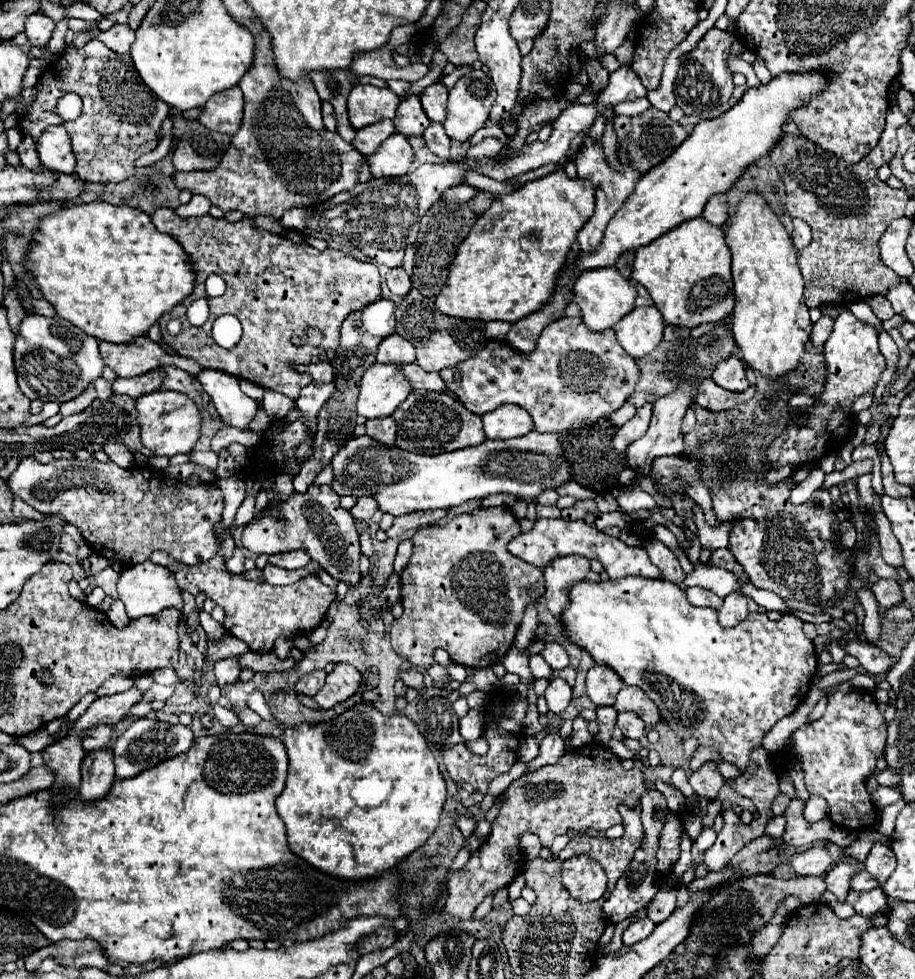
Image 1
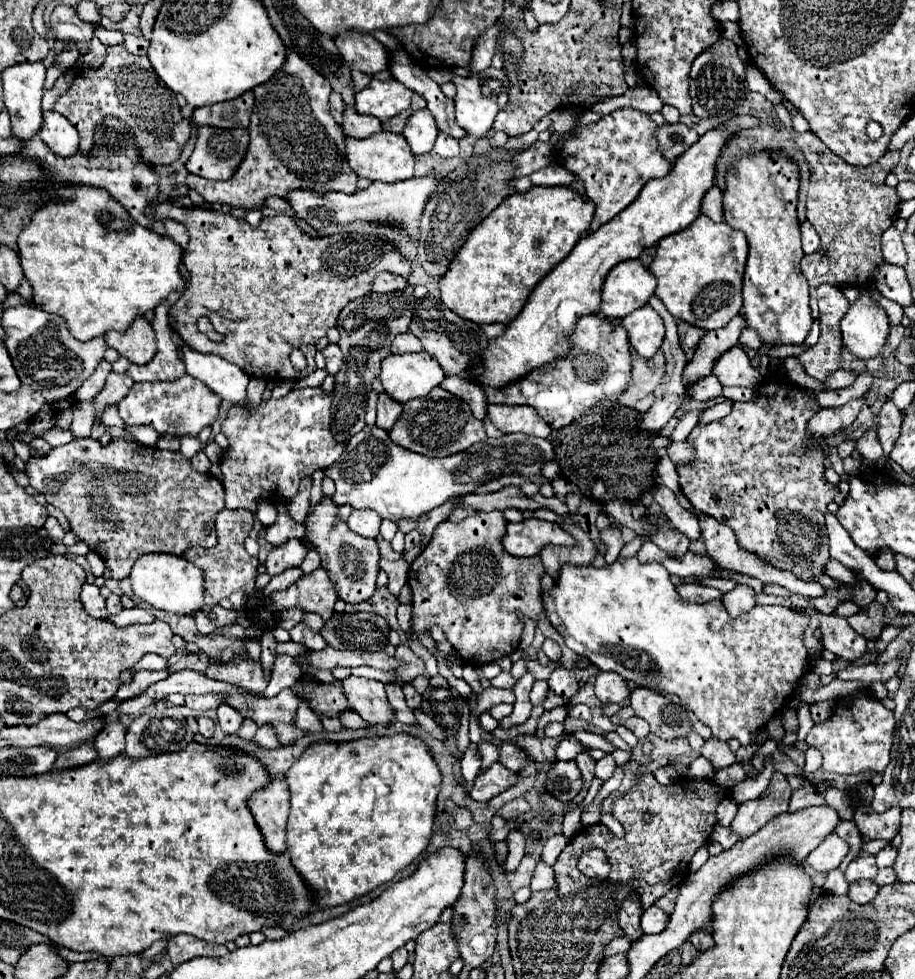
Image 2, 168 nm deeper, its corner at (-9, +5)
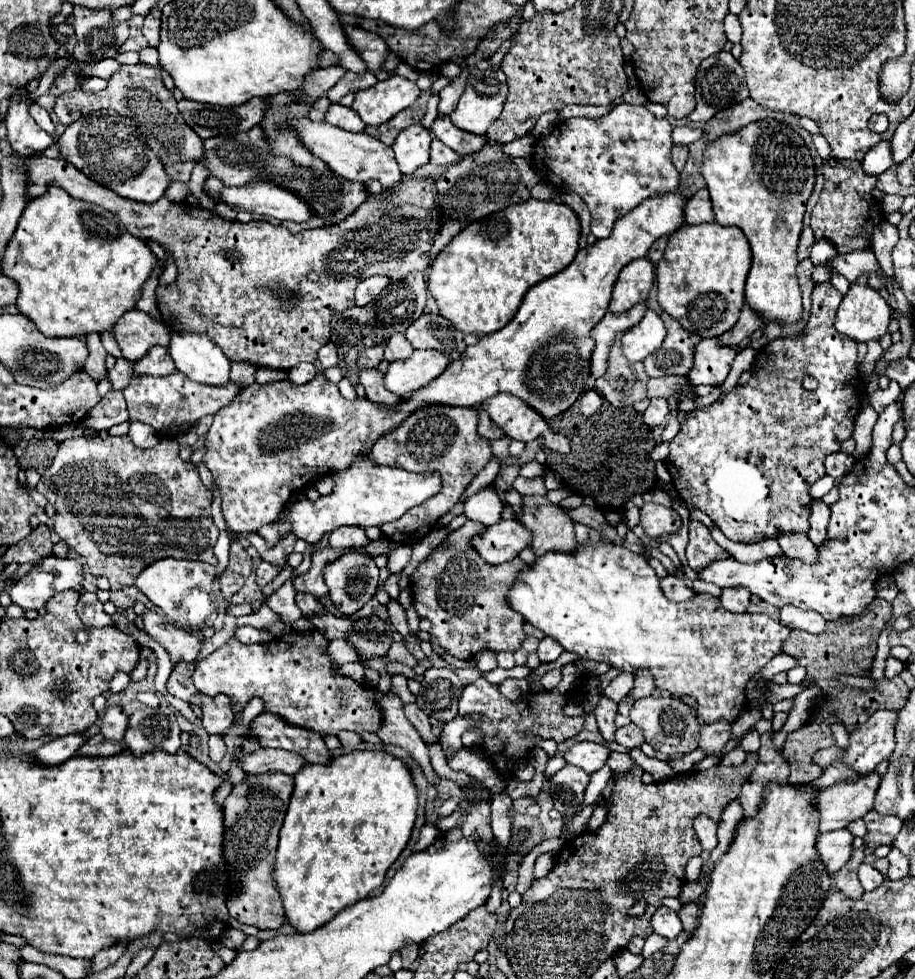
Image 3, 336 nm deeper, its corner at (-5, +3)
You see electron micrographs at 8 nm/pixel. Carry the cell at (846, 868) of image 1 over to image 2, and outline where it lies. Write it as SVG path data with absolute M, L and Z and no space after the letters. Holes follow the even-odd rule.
M859 856L859 858L855 858L855 860L847 866L847 870L845 870L845 878L847 878L849 884L851 884L851 882L857 882L857 880L861 880L861 878L873 880L875 874L877 874L875 856Z

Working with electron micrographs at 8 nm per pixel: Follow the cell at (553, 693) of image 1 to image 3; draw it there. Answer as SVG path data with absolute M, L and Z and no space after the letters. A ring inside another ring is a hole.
M547 670L543 676L541 676L541 686L545 688L545 690L553 690L559 682L561 682L561 672L559 670Z

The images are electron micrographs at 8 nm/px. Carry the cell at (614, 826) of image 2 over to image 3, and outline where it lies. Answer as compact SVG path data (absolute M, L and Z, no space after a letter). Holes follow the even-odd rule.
M597 805L588 821L590 831L598 830L607 818L607 808L605 805Z

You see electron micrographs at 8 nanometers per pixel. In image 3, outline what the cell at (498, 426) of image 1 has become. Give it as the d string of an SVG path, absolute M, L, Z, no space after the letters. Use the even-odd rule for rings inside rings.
M495 394L487 398L487 402L483 402L481 408L513 440L531 442L535 438L541 438L549 430L547 420L539 418L535 410L523 406L519 398L511 398L509 394Z

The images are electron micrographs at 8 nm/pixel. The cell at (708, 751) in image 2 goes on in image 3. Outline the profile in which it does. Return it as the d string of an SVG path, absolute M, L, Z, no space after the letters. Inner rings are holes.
M715 722L715 724L703 724L701 726L701 742L699 748L703 748L707 754L721 754L725 744L731 738L731 724L729 722Z

